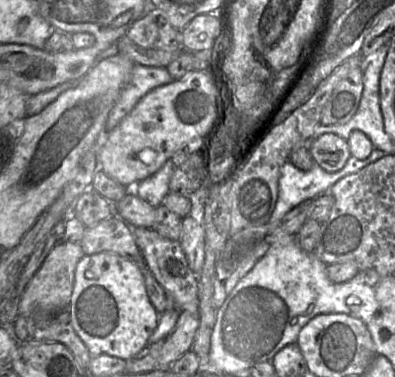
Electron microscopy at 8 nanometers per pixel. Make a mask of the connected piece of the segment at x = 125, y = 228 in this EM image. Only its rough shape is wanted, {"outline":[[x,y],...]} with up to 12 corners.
{"outline":[[115,214],[86,227],[85,255],[112,252],[149,271],[132,227]]}

